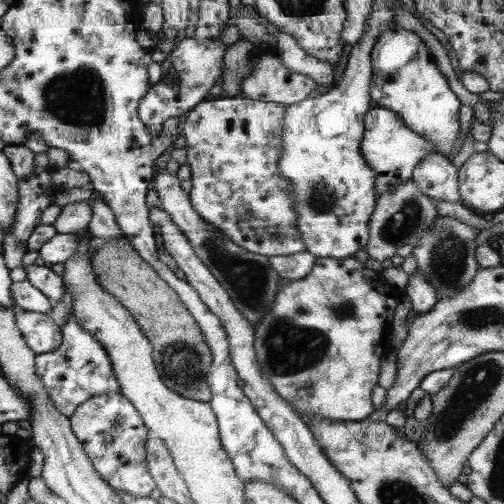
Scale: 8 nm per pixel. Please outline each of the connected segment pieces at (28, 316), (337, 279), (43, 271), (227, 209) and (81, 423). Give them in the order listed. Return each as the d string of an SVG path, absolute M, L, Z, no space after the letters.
M16 308L16 316L15 323L24 342L37 355L52 352L62 344L61 328L50 315Z
M355 257L348 258L319 258L314 265L312 272L306 278L300 280L280 279L279 285L274 295L274 302L271 309L260 319L260 322L254 326L253 330L256 336L255 353L257 361L264 371L264 376L272 383L273 389L287 400L293 409L302 416L318 417L319 419L328 419L330 421L361 421L370 418L375 412L375 406L372 402L374 387L378 384L381 358L384 358L386 352L391 349L390 340L393 330L393 314L398 308L398 302L401 298L396 296L394 292L390 293L392 286L384 275L383 271L369 269L364 263L359 262Z
M35 262L33 264L23 265L26 272L26 280L41 290L51 301L60 300L65 293L65 282L63 276L56 274L50 265Z
M209 97L197 104L184 122L187 162L191 168L192 190L189 198L197 213L220 229L229 239L248 252L265 257L286 256L307 250L297 229L297 214L292 196L288 194L288 179L281 177L278 161L281 157L282 123L286 105L238 98Z
M105 392L79 404L69 416L71 430L83 444L96 472L114 490L137 496L151 496L156 481L149 473L146 441L149 428L143 423L137 408L121 392Z

